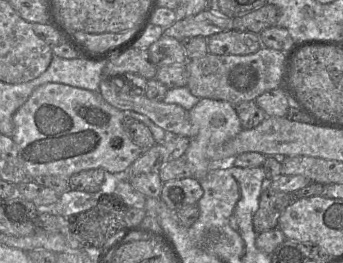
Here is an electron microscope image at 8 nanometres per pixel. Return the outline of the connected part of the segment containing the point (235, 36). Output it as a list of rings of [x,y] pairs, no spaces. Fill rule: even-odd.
[[[229,30],[207,38],[208,51],[216,55],[247,55],[262,47],[259,34]]]

